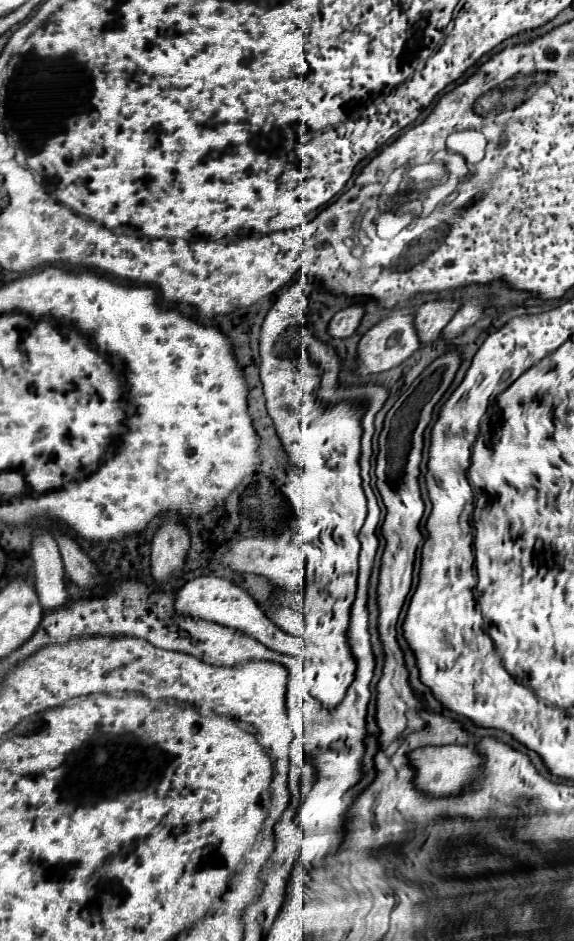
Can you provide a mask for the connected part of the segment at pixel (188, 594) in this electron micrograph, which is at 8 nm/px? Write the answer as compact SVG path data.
M196 577L188 581L178 593L176 593L176 613L182 617L198 617L204 621L220 623L224 627L242 631L244 635L260 641L268 647L268 617L266 613L256 605L256 601L240 587L236 587L232 581L222 577Z

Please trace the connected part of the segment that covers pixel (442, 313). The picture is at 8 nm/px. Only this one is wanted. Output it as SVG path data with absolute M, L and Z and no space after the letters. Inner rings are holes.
M454 299L452 301L426 301L414 317L414 329L418 333L420 345L434 343L458 307L460 307L460 301L454 301Z

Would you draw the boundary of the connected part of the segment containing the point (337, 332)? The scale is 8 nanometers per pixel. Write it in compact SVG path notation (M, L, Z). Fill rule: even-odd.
M350 305L350 307L338 311L332 317L330 325L328 325L330 337L334 337L334 339L346 339L346 337L350 337L356 331L362 315L364 315L364 307L362 305Z

